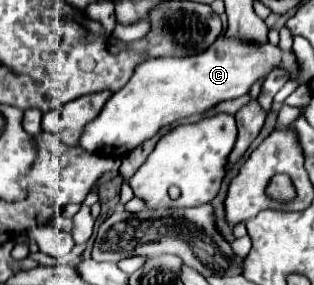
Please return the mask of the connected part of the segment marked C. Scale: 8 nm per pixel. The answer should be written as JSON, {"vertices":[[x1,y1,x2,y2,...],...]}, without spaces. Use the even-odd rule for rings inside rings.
{"vertices":[[228,37,216,39,206,51,202,51,202,55,144,61,138,65,130,81,106,101,102,113,82,129,80,147,90,153,122,157,126,151,154,137,160,127,172,125,190,115,200,115,220,101,246,95,250,85,266,77,276,65,284,67,292,79,298,73,294,53,284,53,270,43,248,45]]}

